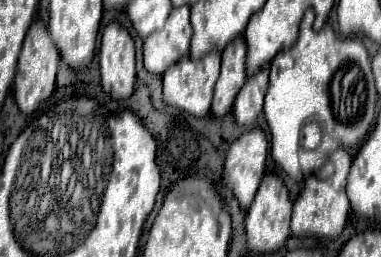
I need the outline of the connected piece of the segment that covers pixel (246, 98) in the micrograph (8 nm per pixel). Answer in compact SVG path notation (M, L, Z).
M262 67L256 75L252 75L244 87L240 89L236 101L234 101L234 119L242 127L250 127L258 113L262 111L262 103L268 91L268 67Z

